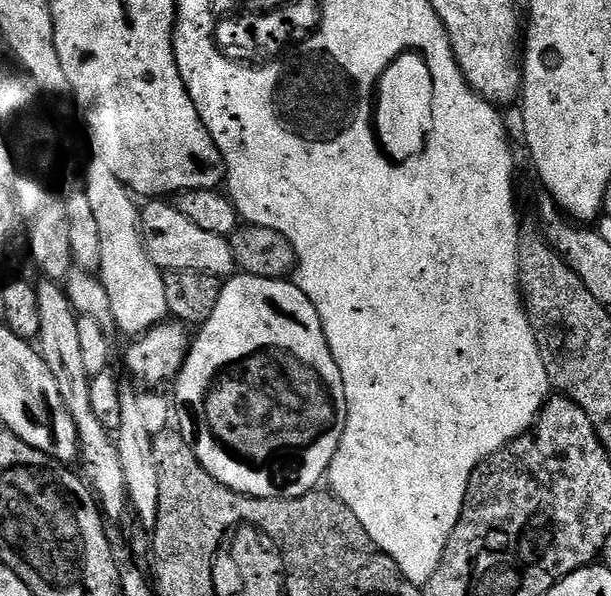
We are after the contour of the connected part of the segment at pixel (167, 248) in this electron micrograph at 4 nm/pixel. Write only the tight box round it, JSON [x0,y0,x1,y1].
[141,200,237,280]

